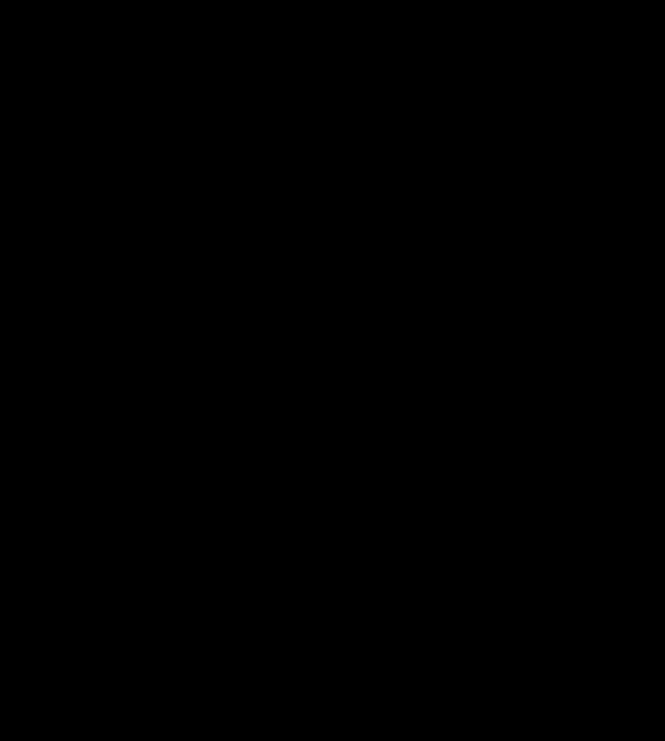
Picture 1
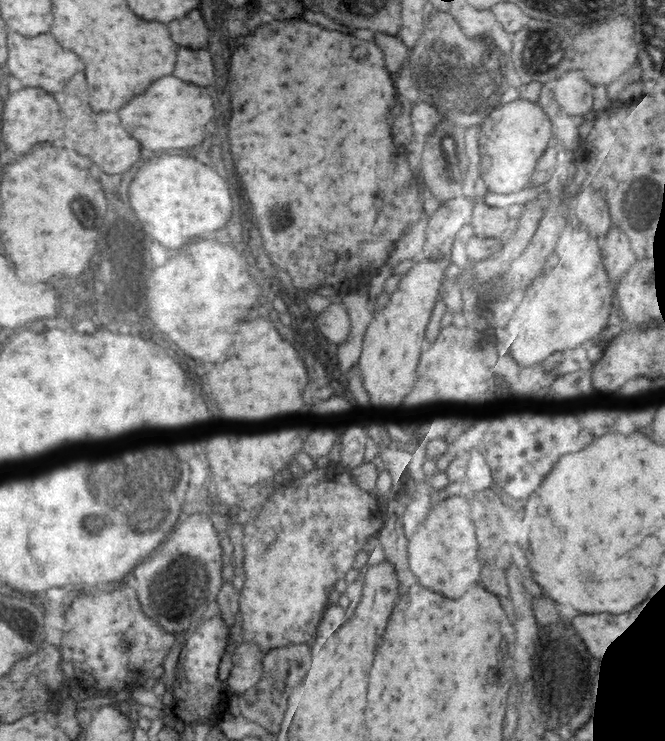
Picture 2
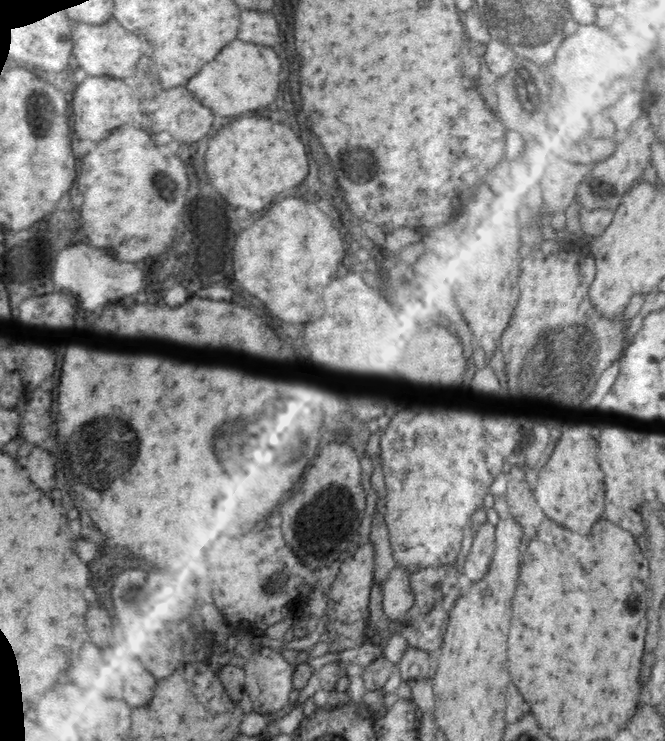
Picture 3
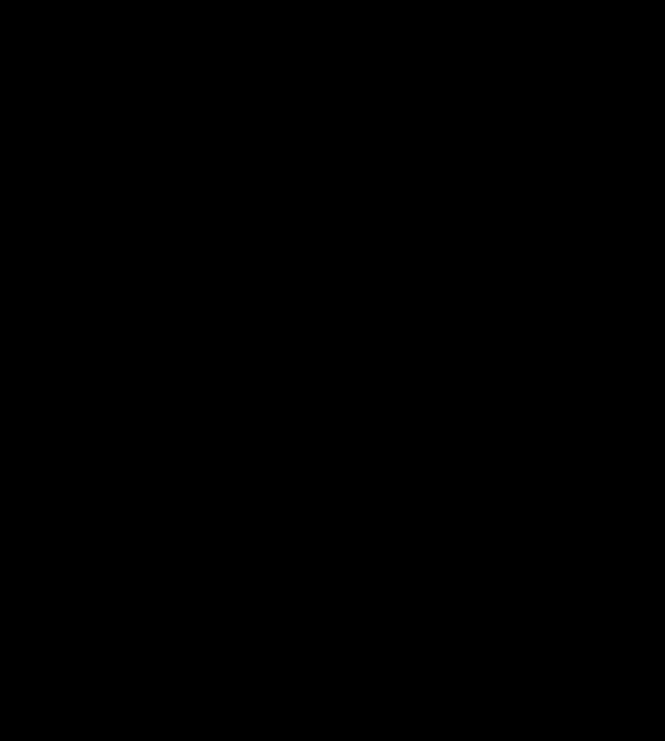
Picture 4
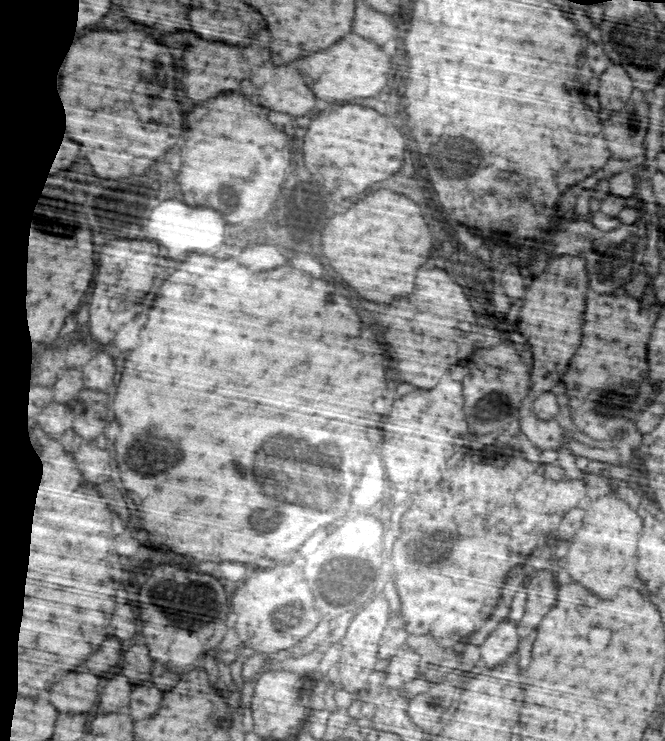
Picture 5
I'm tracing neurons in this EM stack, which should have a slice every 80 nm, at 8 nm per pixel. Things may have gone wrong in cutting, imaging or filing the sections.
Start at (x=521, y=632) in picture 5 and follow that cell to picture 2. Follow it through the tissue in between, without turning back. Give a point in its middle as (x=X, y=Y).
(x=394, y=543)

